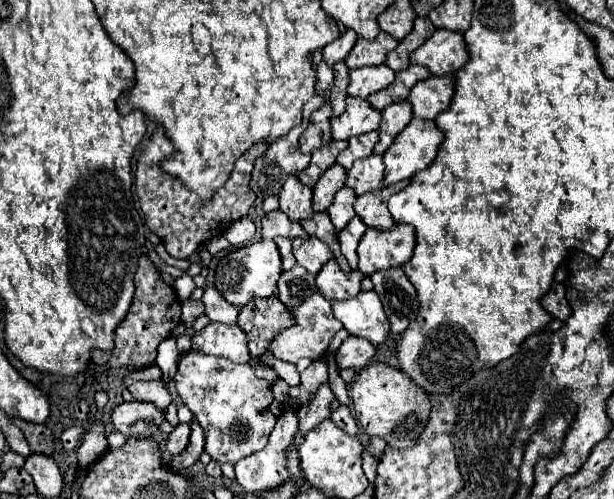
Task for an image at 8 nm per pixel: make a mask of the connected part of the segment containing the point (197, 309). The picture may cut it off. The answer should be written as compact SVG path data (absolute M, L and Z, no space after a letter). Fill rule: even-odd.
M185 300L183 302L183 314L181 314L181 320L183 320L183 324L189 328L189 326L193 326L193 320L197 318L197 316L201 316L203 314L203 302L199 300L199 302L195 302L195 300Z

